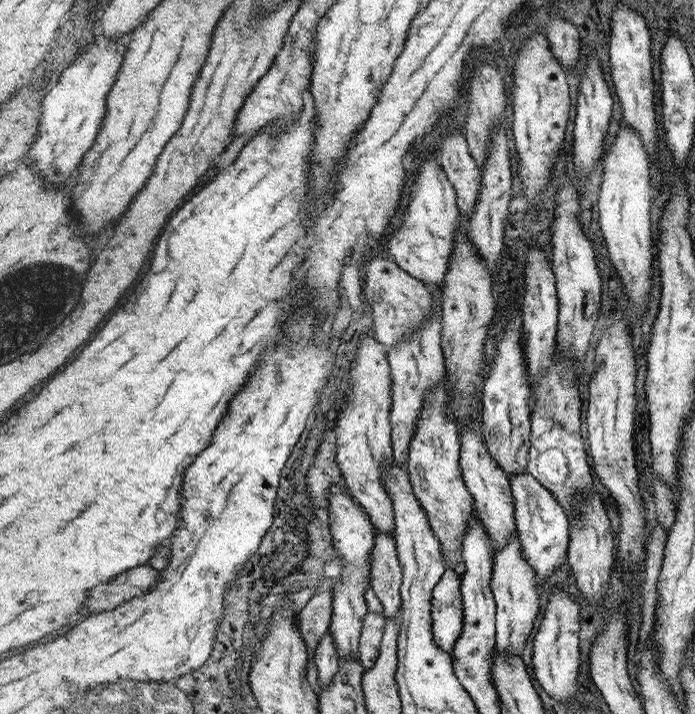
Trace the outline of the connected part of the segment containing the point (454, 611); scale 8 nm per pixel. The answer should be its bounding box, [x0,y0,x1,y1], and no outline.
[432,569,465,656]

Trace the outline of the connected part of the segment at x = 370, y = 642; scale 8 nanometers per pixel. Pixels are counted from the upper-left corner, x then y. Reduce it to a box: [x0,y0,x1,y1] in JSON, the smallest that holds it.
[359,612,385,669]

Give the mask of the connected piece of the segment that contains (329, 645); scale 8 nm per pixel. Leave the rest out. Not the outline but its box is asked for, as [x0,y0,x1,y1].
[314,632,340,692]

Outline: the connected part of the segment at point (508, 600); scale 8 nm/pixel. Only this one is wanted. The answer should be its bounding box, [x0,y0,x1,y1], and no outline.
[491,532,540,656]

